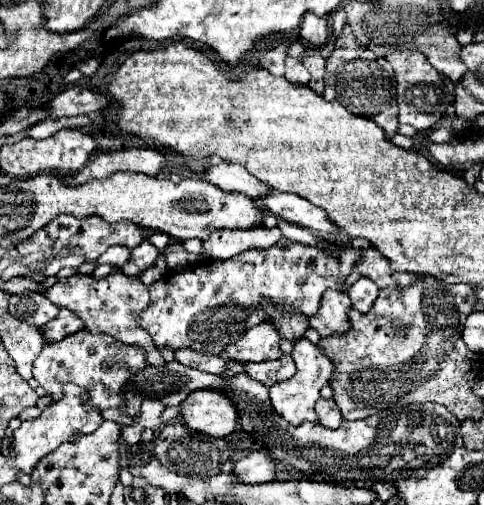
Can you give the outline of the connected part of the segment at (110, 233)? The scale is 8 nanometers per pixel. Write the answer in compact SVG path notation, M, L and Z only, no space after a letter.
M60 215L54 221L50 221L44 229L36 231L30 239L20 241L20 245L16 245L16 249L20 251L20 255L28 255L32 251L40 251L46 255L58 255L64 249L70 251L78 251L86 257L86 263L96 261L108 247L114 245L122 245L128 247L130 251L140 245L140 241L144 239L144 229L140 229L138 225L132 225L130 221L118 221L118 223L108 223L102 217L86 217L86 219L76 219L72 215Z

